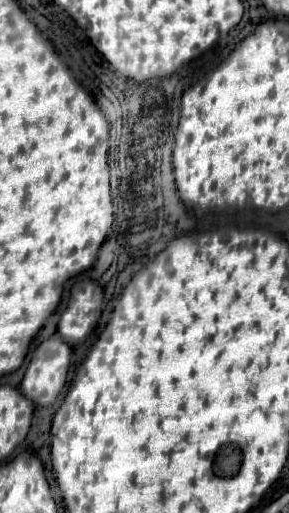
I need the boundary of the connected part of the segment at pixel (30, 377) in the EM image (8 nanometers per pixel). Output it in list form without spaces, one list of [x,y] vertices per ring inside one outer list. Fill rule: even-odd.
[[[58,334],[42,340],[32,352],[30,364],[20,382],[20,392],[36,406],[54,404],[66,384],[72,348]]]

